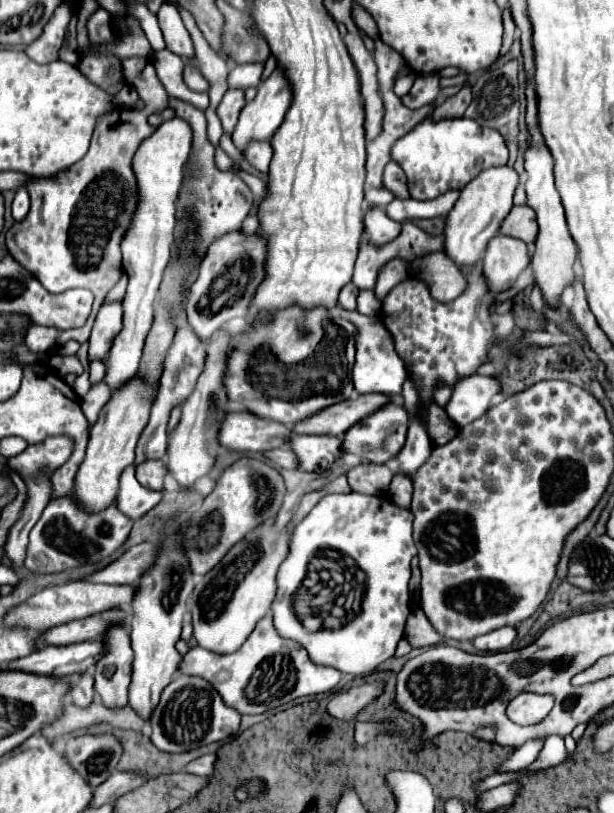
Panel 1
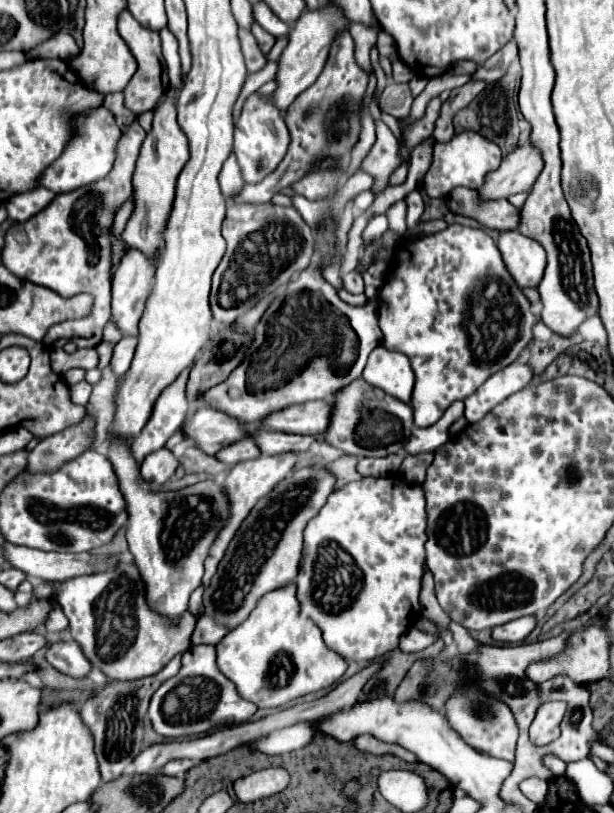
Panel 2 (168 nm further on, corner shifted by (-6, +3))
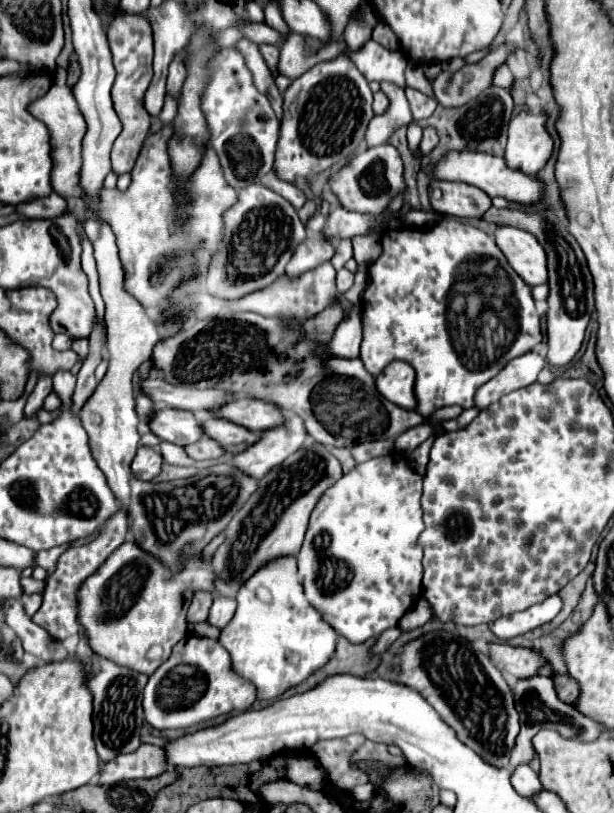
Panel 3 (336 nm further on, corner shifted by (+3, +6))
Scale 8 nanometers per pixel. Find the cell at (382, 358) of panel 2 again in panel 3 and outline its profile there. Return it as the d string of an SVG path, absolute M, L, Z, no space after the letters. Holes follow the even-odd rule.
M393 361L389 363L383 373L375 379L379 393L389 399L391 403L397 403L403 409L413 411L417 407L415 401L415 371L405 361Z

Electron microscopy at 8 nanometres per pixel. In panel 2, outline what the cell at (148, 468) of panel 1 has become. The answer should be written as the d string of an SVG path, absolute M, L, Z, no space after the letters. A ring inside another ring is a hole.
M162 448L162 452L152 452L142 462L142 478L150 482L152 486L162 486L178 468L178 460L174 458L168 448Z

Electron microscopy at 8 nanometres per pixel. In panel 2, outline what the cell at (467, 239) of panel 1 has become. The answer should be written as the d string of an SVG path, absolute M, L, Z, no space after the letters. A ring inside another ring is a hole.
M526 142L512 154L504 156L502 164L486 174L484 184L476 192L484 202L494 198L510 198L518 192L528 192L542 172L542 166L544 164L538 148Z

